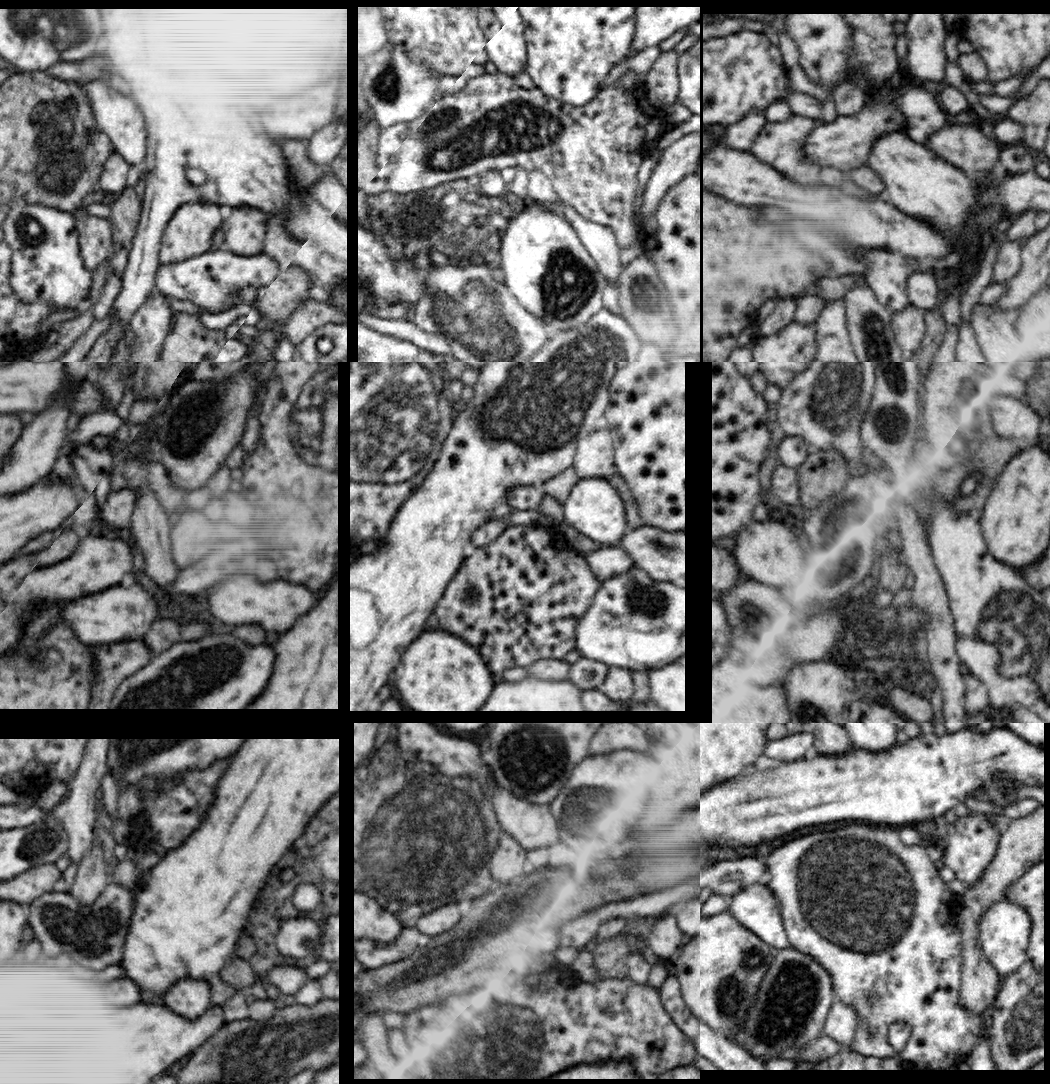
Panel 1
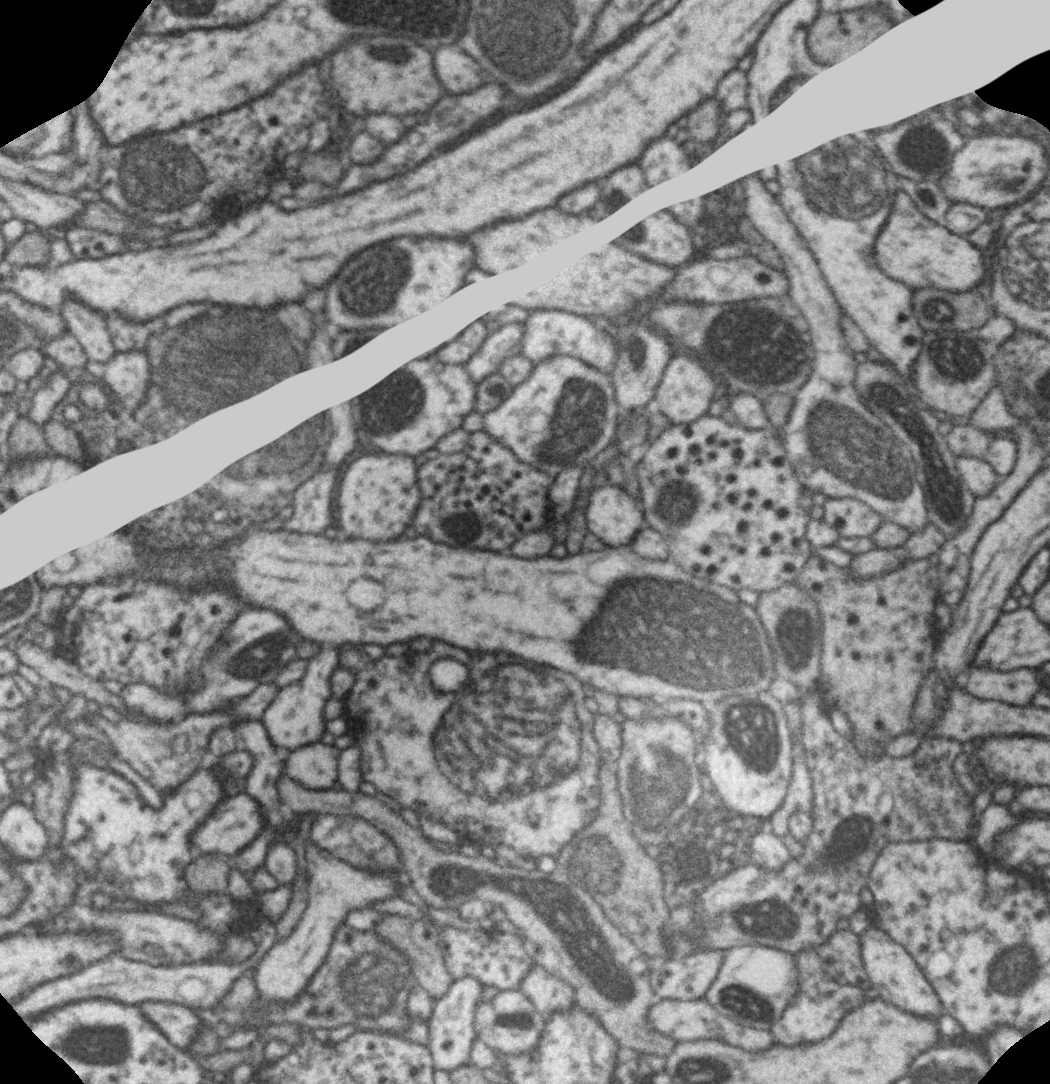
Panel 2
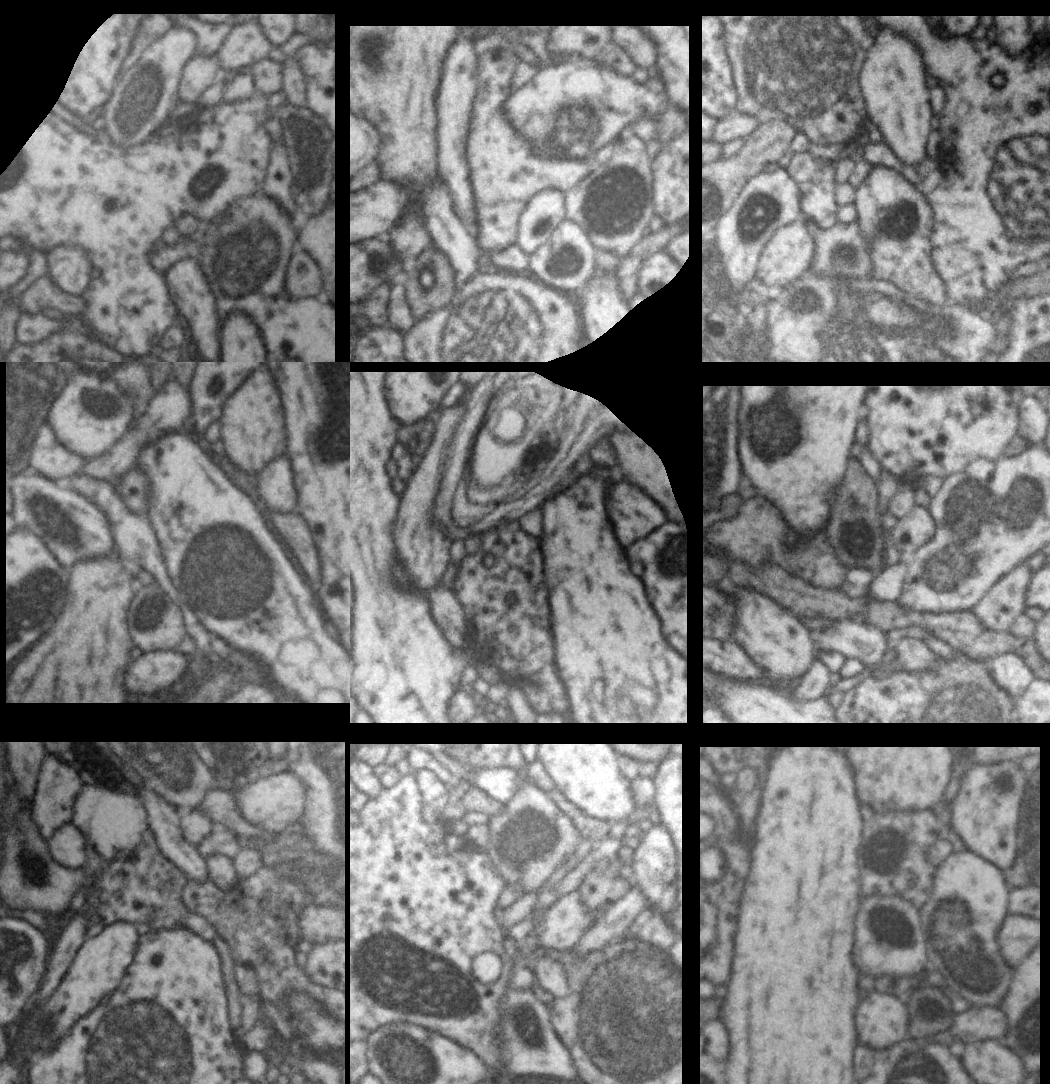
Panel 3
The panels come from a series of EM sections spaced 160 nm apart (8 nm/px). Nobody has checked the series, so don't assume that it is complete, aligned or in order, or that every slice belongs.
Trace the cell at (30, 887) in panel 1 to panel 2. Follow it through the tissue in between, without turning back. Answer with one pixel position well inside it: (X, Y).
(1, 662)

